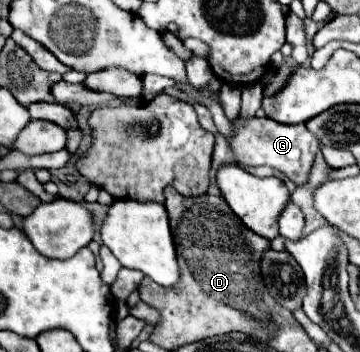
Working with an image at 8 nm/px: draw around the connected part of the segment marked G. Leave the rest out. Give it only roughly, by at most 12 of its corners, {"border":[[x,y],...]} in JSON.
{"border":[[235,119],[237,163],[305,185],[319,149],[303,125]]}

